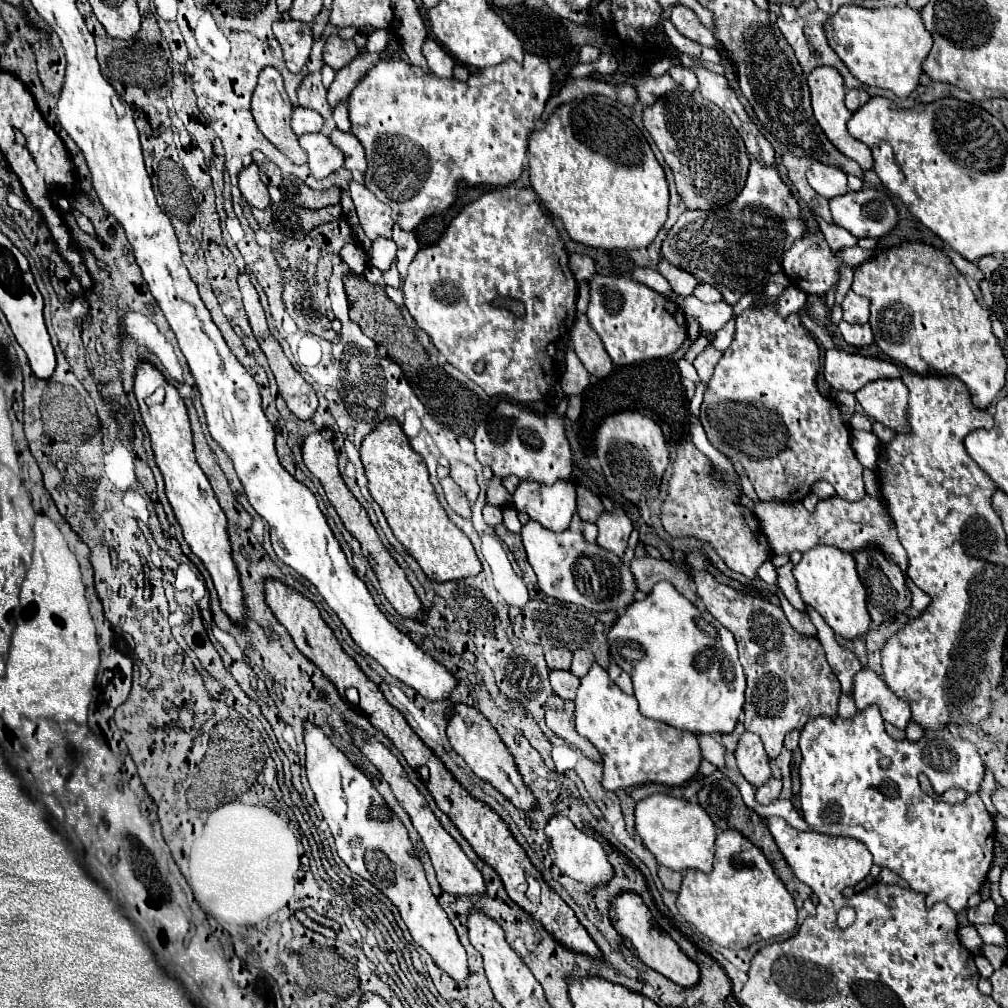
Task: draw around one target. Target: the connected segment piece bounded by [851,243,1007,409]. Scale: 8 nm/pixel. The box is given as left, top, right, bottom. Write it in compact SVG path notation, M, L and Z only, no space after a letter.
M903 243L879 253L875 259L853 269L853 273L855 277L851 289L871 301L869 323L875 335L875 343L881 347L881 351L919 375L945 373L959 377L967 385L973 397L973 405L977 409L987 409L993 397L1005 387L1007 359L991 331L989 313L979 305L967 279L955 269L951 259L931 245Z

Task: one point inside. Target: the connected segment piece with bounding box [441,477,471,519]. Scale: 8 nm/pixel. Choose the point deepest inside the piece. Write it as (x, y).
(457, 501)

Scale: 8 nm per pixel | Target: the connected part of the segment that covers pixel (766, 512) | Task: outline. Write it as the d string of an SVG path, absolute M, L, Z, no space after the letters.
M865 495L861 501L855 501L855 503L839 499L839 497L831 497L825 501L819 501L815 513L807 513L801 503L781 503L781 499L769 499L769 501L753 503L753 511L761 519L763 533L767 535L771 549L777 555L791 555L793 551L803 553L819 543L839 547L841 551L847 551L847 553L859 553L859 551L865 551L867 547L881 549L887 561L899 565L899 569L903 571L907 587L913 593L911 607L915 611L925 611L929 607L931 603L929 595L907 577L907 551L903 551L903 545L897 539L893 519L889 517L889 513L885 511L883 503L877 497Z

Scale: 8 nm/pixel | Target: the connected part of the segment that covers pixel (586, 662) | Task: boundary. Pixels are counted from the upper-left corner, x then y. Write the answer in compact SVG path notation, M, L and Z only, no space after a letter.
M577 649L577 651L573 653L573 665L571 665L571 671L573 671L577 677L583 677L583 675L589 671L589 667L593 665L593 661L595 661L595 657L591 655L591 651Z

